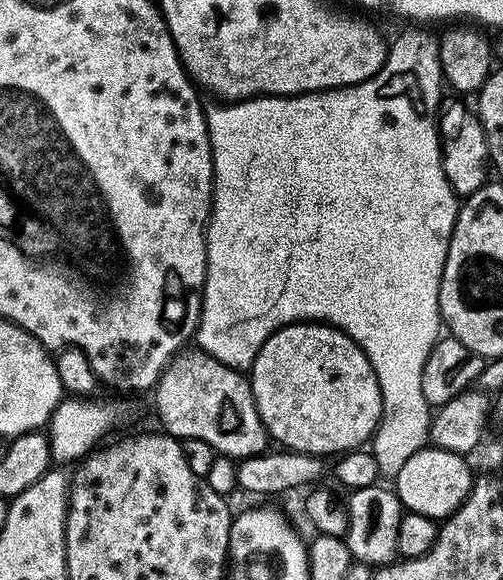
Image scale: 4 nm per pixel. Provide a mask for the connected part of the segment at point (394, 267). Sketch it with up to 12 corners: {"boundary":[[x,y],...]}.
{"boundary":[[439,43],[365,83],[205,107],[195,343],[320,321],[430,442],[458,196]]}

